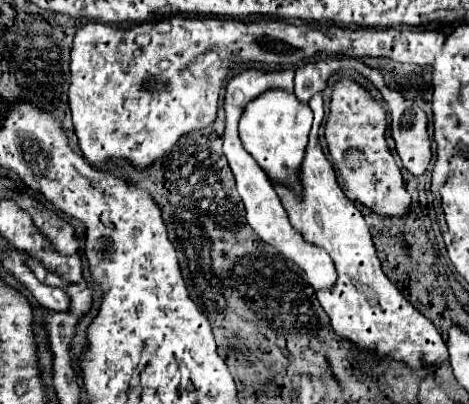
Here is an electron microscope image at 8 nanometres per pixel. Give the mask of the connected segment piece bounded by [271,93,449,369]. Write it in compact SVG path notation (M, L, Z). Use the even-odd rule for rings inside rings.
M315 93L309 99L309 107L315 113L315 121L313 121L303 163L299 167L301 195L285 187L283 183L275 183L275 181L271 183L283 207L287 209L289 219L293 221L293 227L301 231L301 235L309 243L323 247L333 259L337 281L329 289L317 291L317 299L321 307L331 317L331 325L335 333L339 337L349 339L363 351L369 351L377 357L391 355L397 361L405 361L411 369L419 369L423 363L429 363L429 365L445 363L449 359L445 341L441 339L435 325L427 317L423 317L381 271L381 261L375 253L369 227L361 211L355 207L355 203L345 197L343 189L337 183L333 165L327 161L319 145L317 131L323 121L321 93Z

